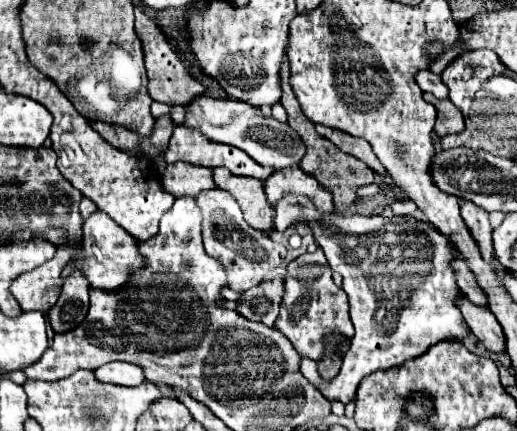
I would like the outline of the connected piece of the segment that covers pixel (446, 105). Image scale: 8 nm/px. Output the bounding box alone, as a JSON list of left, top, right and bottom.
[425,93,465,137]

